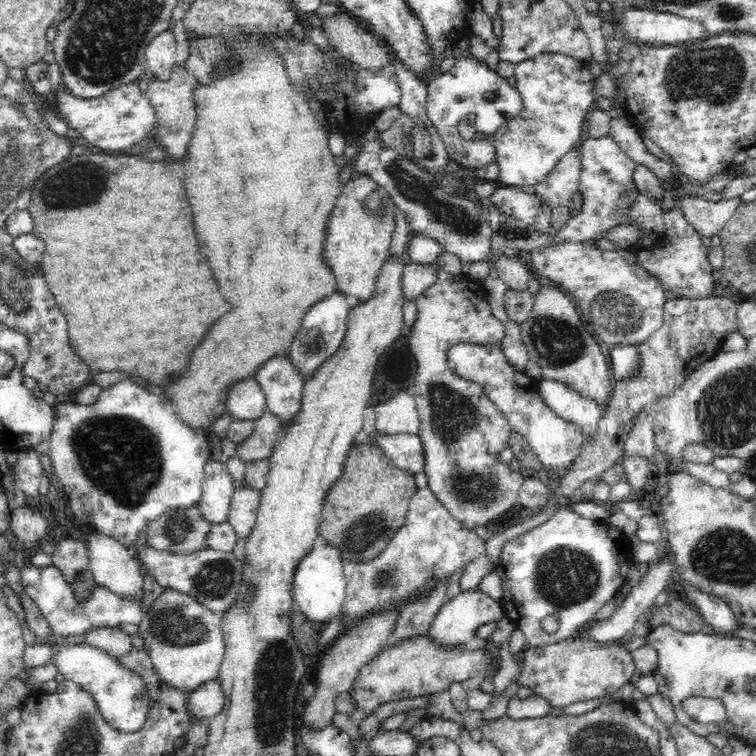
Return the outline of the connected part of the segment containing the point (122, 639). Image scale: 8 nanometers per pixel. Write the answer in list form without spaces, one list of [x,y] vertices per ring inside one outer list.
[[[114,626],[94,628],[84,634],[85,642],[94,648],[103,650],[110,656],[124,656],[132,650],[132,638],[122,629]]]

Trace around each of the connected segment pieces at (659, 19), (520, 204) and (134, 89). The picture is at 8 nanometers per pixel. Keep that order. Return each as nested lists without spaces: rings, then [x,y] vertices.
[[[628,10],[618,24],[623,38],[643,45],[677,45],[707,33],[700,20],[650,10]]]
[[[498,185],[490,198],[480,197],[481,206],[488,208],[491,204],[501,213],[516,218],[519,222],[532,225],[539,216],[542,201],[536,194],[528,194],[519,187]]]
[[[138,81],[87,99],[72,96],[66,91],[64,82],[60,82],[60,88],[52,97],[57,113],[69,124],[69,128],[80,132],[80,140],[88,142],[90,146],[98,146],[110,154],[140,144],[152,132],[152,128],[157,126],[156,111]]]

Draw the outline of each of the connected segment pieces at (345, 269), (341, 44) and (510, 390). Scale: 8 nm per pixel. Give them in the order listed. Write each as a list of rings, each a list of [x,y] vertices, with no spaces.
[[[358,173],[357,176],[352,177],[343,185],[343,189],[338,195],[326,226],[326,240],[324,240],[326,262],[324,264],[332,270],[333,276],[336,277],[338,292],[344,294],[351,307],[367,301],[374,294],[380,269],[388,258],[390,244],[392,244],[392,232],[394,232],[396,225],[394,209],[395,204],[388,191],[382,189],[378,183],[368,177],[368,174]]]
[[[348,14],[326,18],[324,26],[330,44],[334,44],[334,48],[356,66],[376,71],[377,67],[391,65],[387,47],[382,39],[372,30],[366,32],[366,28],[354,28],[358,26],[358,22]]]
[[[466,343],[451,346],[447,352],[450,370],[464,380],[480,383],[484,394],[500,409],[512,431],[520,433],[525,446],[536,454],[544,469],[564,474],[573,466],[581,452],[584,437],[579,425],[574,425],[554,414],[539,393],[539,379],[516,372],[506,362],[499,343]]]

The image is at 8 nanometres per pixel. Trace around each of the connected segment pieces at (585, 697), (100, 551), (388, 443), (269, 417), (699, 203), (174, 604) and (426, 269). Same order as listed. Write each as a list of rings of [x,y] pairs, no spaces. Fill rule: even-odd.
[[[576,635],[554,644],[525,647],[517,684],[532,688],[533,694],[546,699],[552,708],[562,709],[577,702],[607,698],[629,682],[636,670],[633,653],[626,650],[627,642],[625,637],[610,644],[599,644],[585,638],[581,640]]]
[[[86,534],[84,540],[88,542],[90,552],[90,570],[94,574],[95,582],[112,591],[120,597],[128,597],[128,600],[140,601],[142,598],[142,575],[139,562],[135,559],[134,552],[114,538],[108,538],[104,534]]]
[[[372,430],[369,436],[369,445],[379,446],[388,455],[390,463],[396,468],[412,472],[423,472],[426,466],[426,453],[422,447],[422,440],[410,434],[379,434]]]
[[[266,410],[255,420],[252,435],[237,446],[237,458],[244,462],[269,459],[278,444],[277,434],[281,427],[281,420]]]
[[[688,193],[677,195],[674,206],[682,209],[684,217],[700,236],[708,236],[711,239],[718,236],[720,230],[724,229],[742,202],[740,196],[731,199],[722,198],[714,202],[696,198]]]
[[[165,589],[158,598],[154,600],[146,616],[138,624],[138,635],[143,638],[144,650],[149,654],[156,672],[160,673],[160,680],[173,689],[182,692],[194,692],[197,686],[208,681],[214,681],[219,675],[221,662],[225,653],[225,638],[223,637],[222,621],[223,614],[212,612],[209,608],[200,604],[194,597]]]
[[[406,261],[402,274],[402,293],[404,299],[415,300],[432,283],[436,282],[436,272],[440,269],[438,261],[417,263]]]

